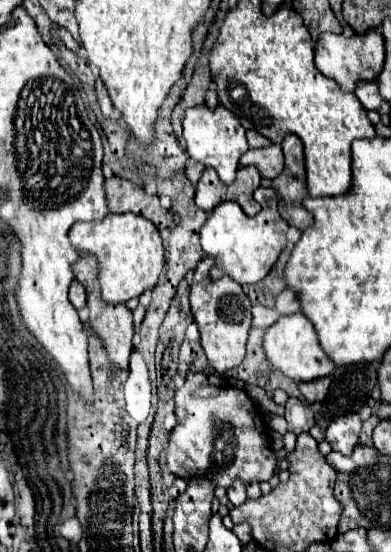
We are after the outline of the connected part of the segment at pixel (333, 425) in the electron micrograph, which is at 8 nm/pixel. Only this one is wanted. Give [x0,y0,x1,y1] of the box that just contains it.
[326,414,362,456]

